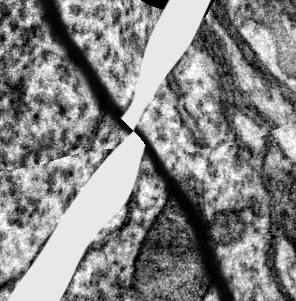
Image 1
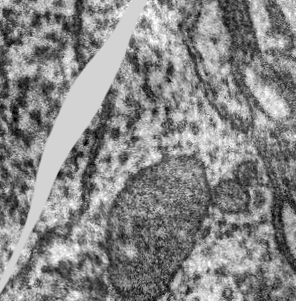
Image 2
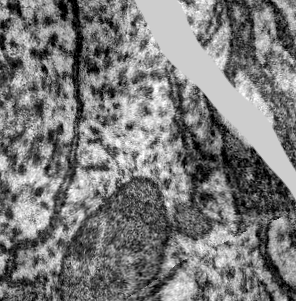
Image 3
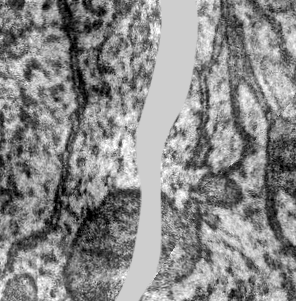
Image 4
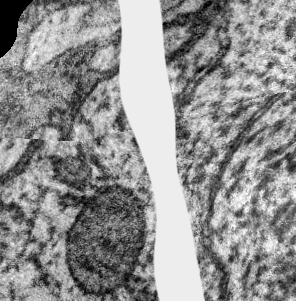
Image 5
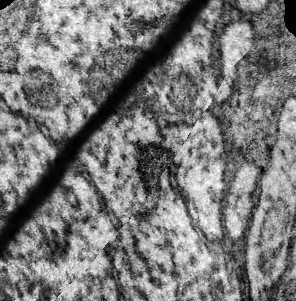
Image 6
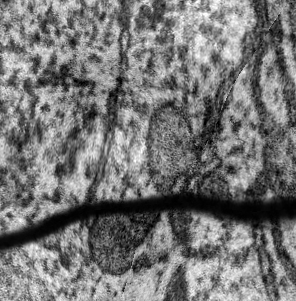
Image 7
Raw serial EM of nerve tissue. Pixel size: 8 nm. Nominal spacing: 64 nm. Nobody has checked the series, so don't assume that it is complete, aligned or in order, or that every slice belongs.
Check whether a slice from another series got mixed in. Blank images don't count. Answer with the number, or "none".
none

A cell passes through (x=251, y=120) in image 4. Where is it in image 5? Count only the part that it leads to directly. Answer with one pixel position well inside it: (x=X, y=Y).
(x=169, y=40)

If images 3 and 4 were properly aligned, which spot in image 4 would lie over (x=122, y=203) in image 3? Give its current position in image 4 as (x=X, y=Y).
(x=111, y=208)

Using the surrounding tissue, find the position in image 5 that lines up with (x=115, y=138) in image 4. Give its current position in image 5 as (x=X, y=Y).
(x=194, y=133)

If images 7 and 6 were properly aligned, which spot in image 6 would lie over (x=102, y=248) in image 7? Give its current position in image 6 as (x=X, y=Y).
(x=104, y=79)

